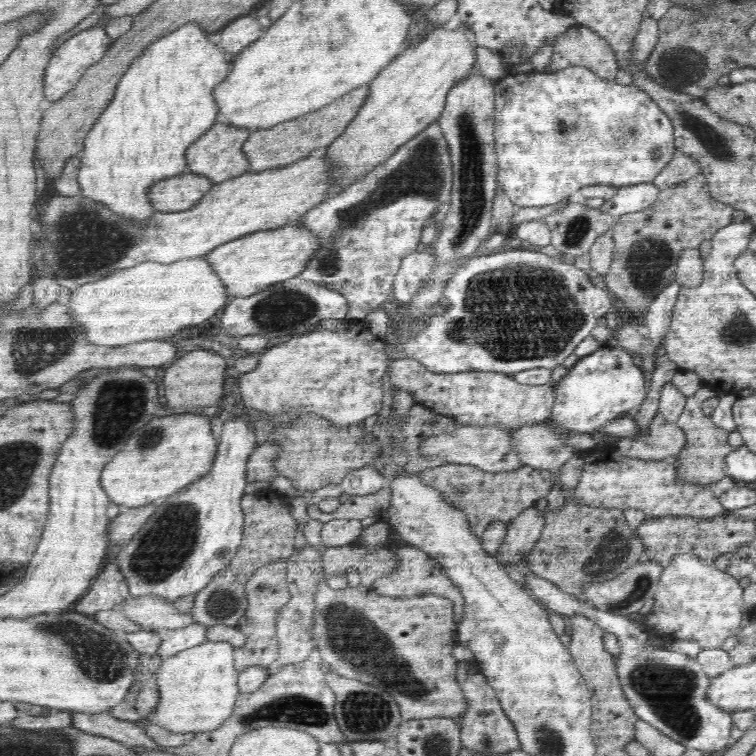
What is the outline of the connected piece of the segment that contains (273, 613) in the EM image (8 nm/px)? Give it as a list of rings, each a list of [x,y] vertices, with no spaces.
[[[287,559],[276,561],[256,570],[246,582],[247,609],[244,618],[237,624],[238,630],[246,635],[246,642],[233,650],[236,672],[249,666],[269,667],[279,655],[277,639],[277,612],[290,600],[287,587]]]

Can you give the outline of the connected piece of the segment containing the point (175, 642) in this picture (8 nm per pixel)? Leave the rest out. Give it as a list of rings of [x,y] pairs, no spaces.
[[[195,622],[181,629],[162,631],[158,656],[163,660],[183,650],[204,644],[207,641],[207,628],[208,626]]]

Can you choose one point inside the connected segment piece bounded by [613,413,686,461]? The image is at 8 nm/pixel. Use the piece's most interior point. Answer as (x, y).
(664, 440)

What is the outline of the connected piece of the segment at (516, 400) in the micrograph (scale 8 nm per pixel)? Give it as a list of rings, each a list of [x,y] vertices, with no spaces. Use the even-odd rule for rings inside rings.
[[[401,356],[399,359],[390,359],[387,366],[388,378],[394,390],[405,390],[413,396],[418,405],[438,415],[454,419],[460,425],[474,426],[503,426],[512,430],[518,427],[541,423],[551,419],[555,402],[555,392],[552,384],[538,386],[522,384],[513,379],[513,375],[497,372],[466,371],[454,374],[440,374],[425,369],[417,360]]]

